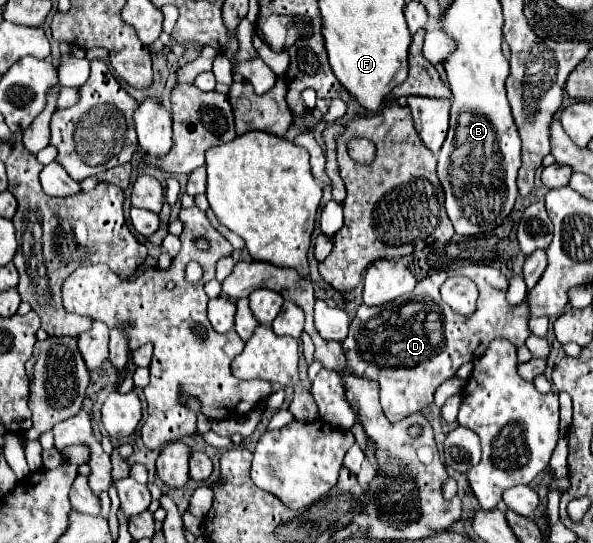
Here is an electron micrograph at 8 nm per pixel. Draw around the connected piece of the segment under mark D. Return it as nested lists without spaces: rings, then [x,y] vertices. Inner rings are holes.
[[[469,263],[463,269],[457,269],[451,273],[446,273],[441,269],[436,270],[433,274],[425,277],[423,281],[419,281],[411,295],[401,295],[399,299],[395,299],[391,303],[385,303],[379,307],[359,305],[355,319],[349,325],[349,335],[341,343],[345,359],[347,359],[345,371],[349,371],[355,377],[365,377],[365,379],[379,383],[381,407],[389,421],[395,423],[395,421],[401,421],[401,419],[417,413],[417,411],[423,411],[429,403],[433,403],[435,389],[443,381],[451,379],[463,363],[475,361],[479,355],[483,355],[483,351],[489,347],[489,343],[495,337],[505,337],[511,343],[515,343],[517,347],[525,345],[527,337],[531,335],[527,299],[521,301],[517,307],[509,305],[505,299],[507,287],[509,287],[507,277],[503,273],[499,273],[497,269],[493,269],[491,265]],[[451,275],[465,275],[465,277],[473,279],[475,285],[479,287],[479,307],[469,317],[461,317],[455,311],[451,311],[451,307],[445,307],[445,303],[439,295],[441,283]]]

